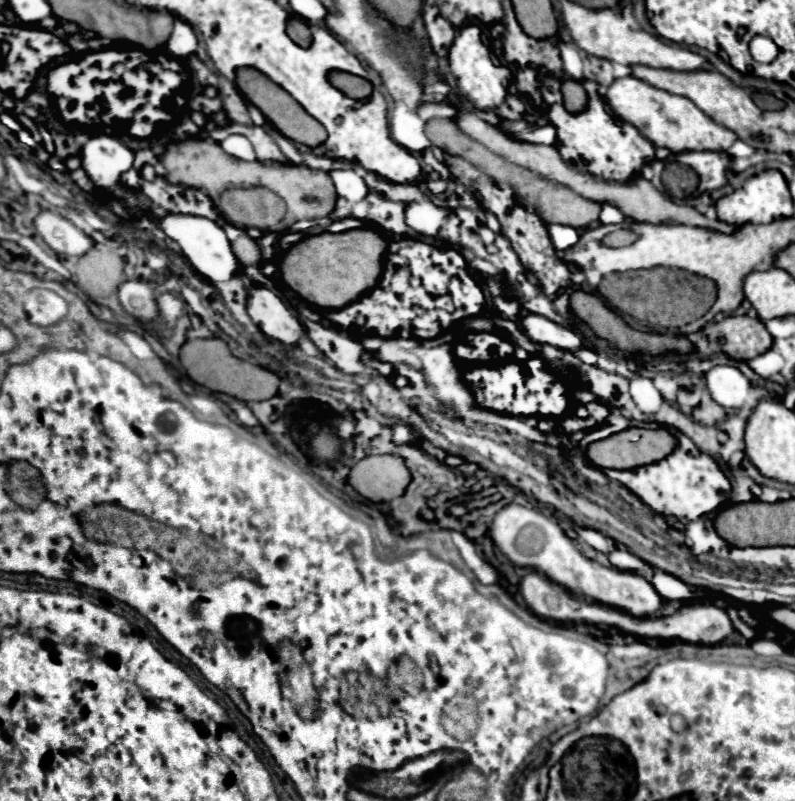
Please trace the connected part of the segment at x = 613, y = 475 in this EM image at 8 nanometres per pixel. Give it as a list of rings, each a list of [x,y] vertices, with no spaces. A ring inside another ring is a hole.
[[[668,428],[672,436],[676,436],[676,448],[664,458],[654,464],[638,466],[634,470],[606,470],[604,474],[608,480],[620,482],[626,490],[638,496],[646,506],[650,506],[656,514],[668,518],[700,518],[708,512],[714,512],[722,506],[724,500],[730,498],[730,480],[720,470],[714,458],[700,452],[688,436],[680,434],[676,428]]]

